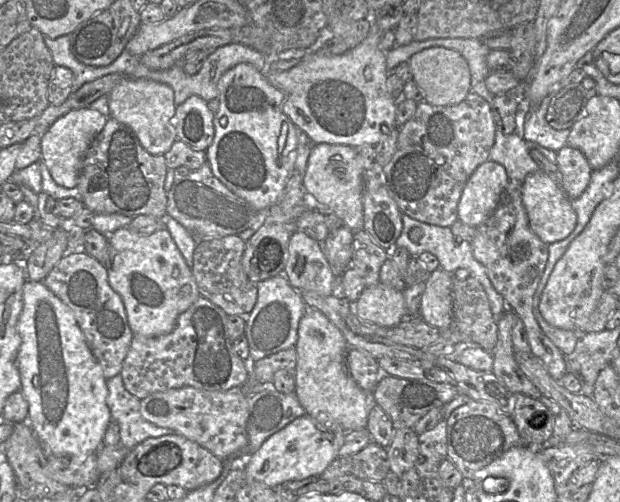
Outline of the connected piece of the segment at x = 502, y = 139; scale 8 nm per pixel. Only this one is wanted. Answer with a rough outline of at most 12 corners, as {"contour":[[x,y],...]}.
{"contour":[[498,127],[489,160],[501,164],[510,181],[522,184],[539,171],[532,147],[551,163],[557,152]]}

